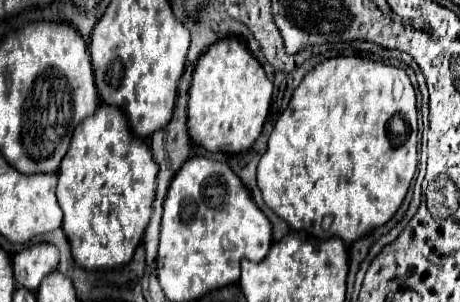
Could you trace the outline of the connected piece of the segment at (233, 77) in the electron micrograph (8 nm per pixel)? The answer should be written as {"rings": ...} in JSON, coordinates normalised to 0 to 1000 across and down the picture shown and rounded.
{"rings":[[[478,129],[435,189],[409,328],[409,447],[448,500],[526,507],[570,440],[591,341],[591,268],[517,129]]]}

